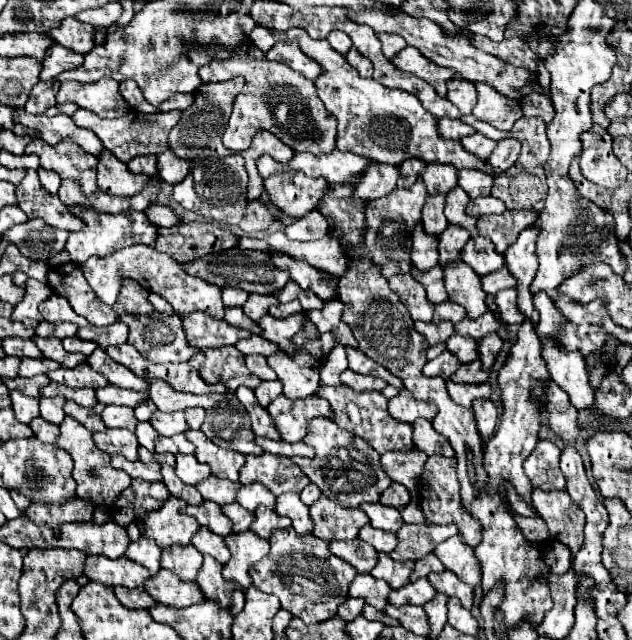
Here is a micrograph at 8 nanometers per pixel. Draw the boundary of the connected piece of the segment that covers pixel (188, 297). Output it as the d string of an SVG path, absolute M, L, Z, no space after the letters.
M128 246L124 250L118 250L116 254L110 254L108 258L90 258L88 262L84 262L84 274L86 274L86 280L90 282L92 290L108 306L112 306L112 302L116 300L122 278L128 276L130 280L136 280L146 290L156 292L162 298L166 298L172 304L176 314L188 314L188 312L200 310L214 318L220 318L220 320L224 318L224 304L220 298L220 288L214 284L208 284L196 276L188 276L188 272L184 272L176 260L172 260L168 254L158 252L152 246Z

